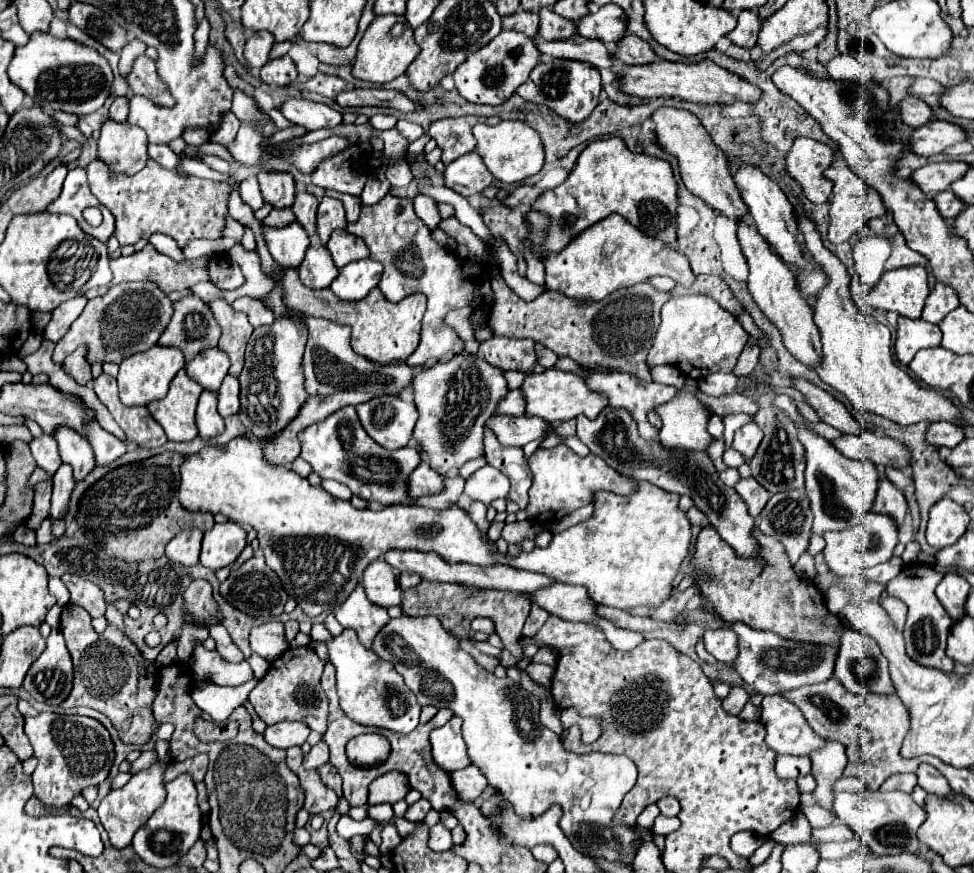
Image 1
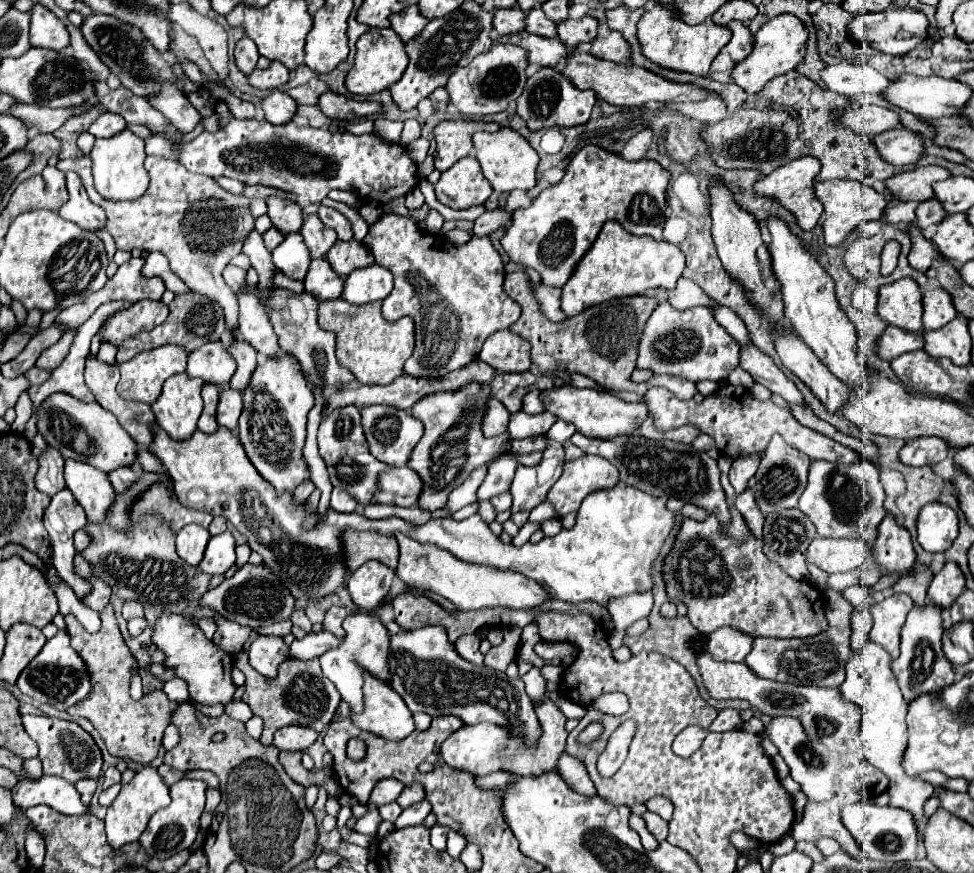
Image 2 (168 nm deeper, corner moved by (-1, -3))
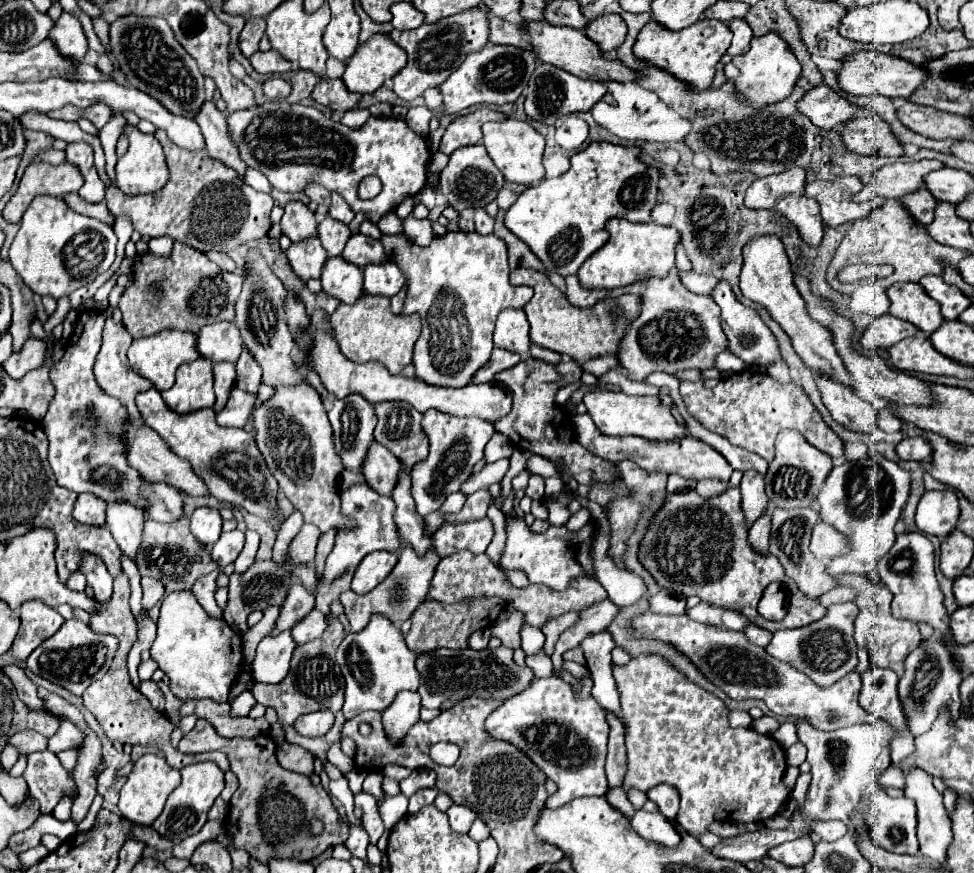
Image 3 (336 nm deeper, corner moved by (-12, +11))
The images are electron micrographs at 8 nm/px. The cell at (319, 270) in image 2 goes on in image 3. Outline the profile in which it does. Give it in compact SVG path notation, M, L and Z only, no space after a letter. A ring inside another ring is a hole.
M342 256L328 258L322 268L322 290L340 302L352 304L352 300L360 298L362 292L362 270L352 266Z

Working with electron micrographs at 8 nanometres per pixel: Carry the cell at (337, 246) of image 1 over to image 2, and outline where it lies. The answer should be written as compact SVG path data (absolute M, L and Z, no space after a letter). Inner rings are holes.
M357 240L349 242L335 242L333 248L327 252L327 260L331 268L341 276L347 278L353 270L365 268L373 264L373 254Z

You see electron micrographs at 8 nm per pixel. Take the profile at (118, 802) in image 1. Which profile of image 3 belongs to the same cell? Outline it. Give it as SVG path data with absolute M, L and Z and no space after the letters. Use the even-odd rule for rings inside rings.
M144 754L142 758L136 760L134 770L130 772L130 776L126 778L126 784L120 790L120 802L118 802L120 814L126 820L134 822L134 824L150 826L160 816L168 794L178 784L180 784L180 772L178 770L174 770L172 766L168 766L166 760L160 758L160 756L156 756L156 754Z

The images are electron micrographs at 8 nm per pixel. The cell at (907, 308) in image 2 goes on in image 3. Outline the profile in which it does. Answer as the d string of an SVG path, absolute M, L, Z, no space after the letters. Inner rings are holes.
M896 282L886 290L892 306L890 314L898 316L922 332L934 332L942 322L940 306L920 288L918 282Z

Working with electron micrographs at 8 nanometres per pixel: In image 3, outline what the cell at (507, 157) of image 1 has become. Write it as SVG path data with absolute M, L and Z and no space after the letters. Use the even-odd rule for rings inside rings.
M504 120L504 122L486 122L482 126L484 132L484 146L490 154L490 158L494 160L494 164L500 168L500 172L504 174L504 178L508 182L516 182L516 184L536 184L540 182L546 172L542 168L542 154L544 154L544 136L538 134L528 122L520 122L520 120Z

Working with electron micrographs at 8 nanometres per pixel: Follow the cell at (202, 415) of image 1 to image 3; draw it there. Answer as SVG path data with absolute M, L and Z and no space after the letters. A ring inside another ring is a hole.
M228 362L214 364L214 390L216 390L214 412L220 412L224 408L226 400L228 400L228 394L234 388L234 380L236 380L234 364L228 364Z

